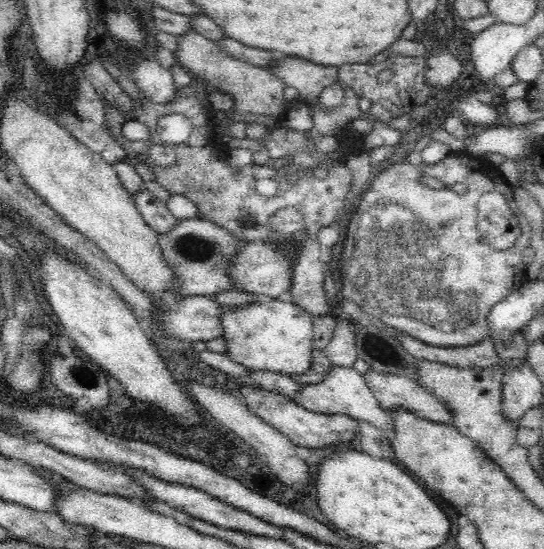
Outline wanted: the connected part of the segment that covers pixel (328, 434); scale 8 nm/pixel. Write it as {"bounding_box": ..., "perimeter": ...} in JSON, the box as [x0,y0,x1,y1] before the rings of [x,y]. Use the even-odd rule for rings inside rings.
{"bounding_box":[237,385,358,449],"perimeter":[[[240,385],[237,392],[240,392],[242,395],[244,401],[241,402],[245,403],[255,416],[269,424],[272,428],[275,428],[278,432],[283,433],[295,446],[318,449],[330,444],[337,445],[339,443],[351,442],[353,436],[356,436],[358,422],[355,419],[351,419],[350,416],[309,411],[297,405],[293,399],[261,387]]]}

